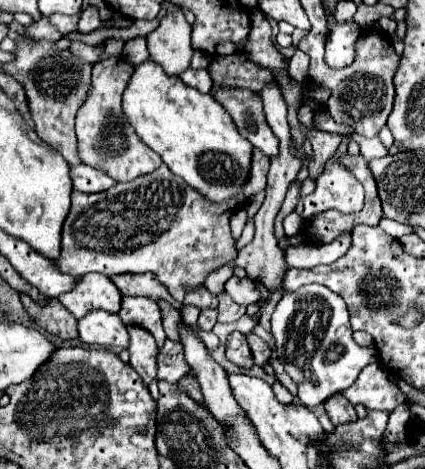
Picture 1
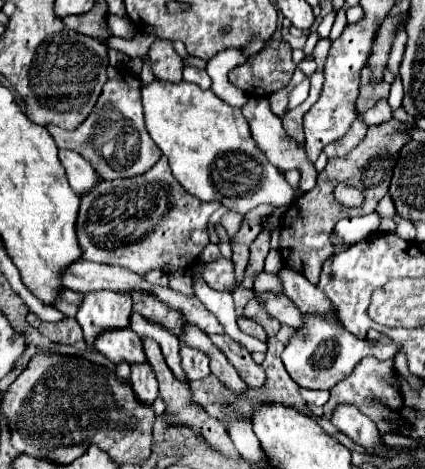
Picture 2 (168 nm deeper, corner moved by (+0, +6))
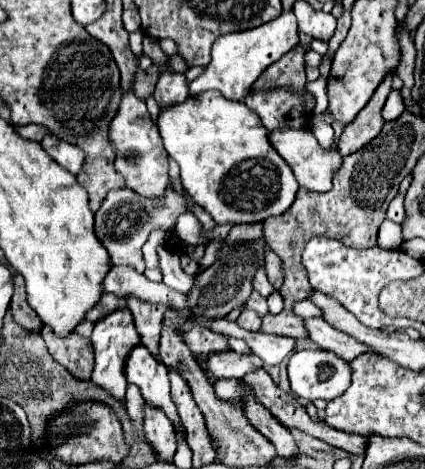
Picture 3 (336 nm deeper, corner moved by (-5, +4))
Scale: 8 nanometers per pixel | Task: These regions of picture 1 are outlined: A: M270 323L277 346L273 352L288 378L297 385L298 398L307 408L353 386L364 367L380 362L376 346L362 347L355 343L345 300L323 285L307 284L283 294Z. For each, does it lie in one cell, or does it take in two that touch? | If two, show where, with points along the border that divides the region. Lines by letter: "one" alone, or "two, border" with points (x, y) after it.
A: one

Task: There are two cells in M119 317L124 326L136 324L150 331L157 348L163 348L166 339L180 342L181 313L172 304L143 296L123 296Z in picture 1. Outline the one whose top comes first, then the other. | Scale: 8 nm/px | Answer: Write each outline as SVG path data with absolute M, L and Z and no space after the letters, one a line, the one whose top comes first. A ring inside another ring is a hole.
M123 296L118 314L124 326L136 324L146 328L155 339L157 348L163 348L168 337L162 325L162 313L156 300L143 296Z
M162 300L157 301L160 311L162 313L162 325L165 334L171 341L180 342L180 326L181 326L181 313L180 310L174 309L172 304Z

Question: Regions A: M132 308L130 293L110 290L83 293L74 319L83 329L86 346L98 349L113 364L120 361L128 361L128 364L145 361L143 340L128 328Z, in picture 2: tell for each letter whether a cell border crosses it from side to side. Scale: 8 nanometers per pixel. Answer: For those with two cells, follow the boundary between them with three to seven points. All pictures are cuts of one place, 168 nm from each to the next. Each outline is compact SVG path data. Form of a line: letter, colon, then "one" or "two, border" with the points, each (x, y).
A: two, border (127, 327), (104, 329), (94, 339), (94, 347)

